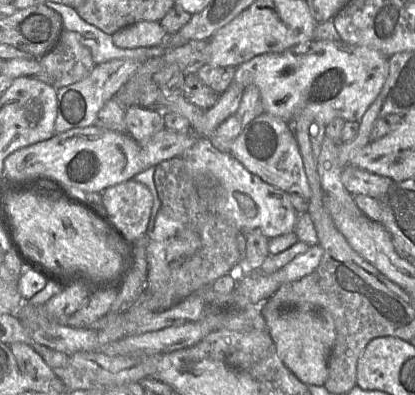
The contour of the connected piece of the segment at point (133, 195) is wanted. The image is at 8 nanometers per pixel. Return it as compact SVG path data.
M134 179L101 192L107 215L132 240L146 234L153 197L148 187Z

